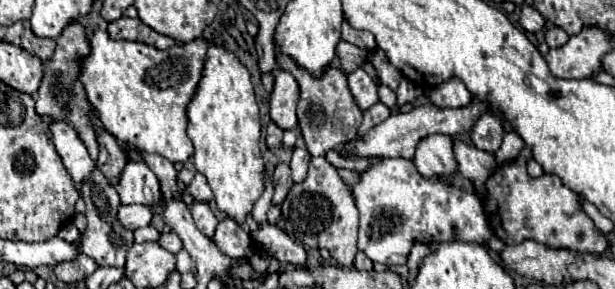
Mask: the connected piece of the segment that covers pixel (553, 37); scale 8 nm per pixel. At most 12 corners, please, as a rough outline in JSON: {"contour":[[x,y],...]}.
{"contour":[[560,27],[546,31],[548,47],[562,47],[568,33]]}

